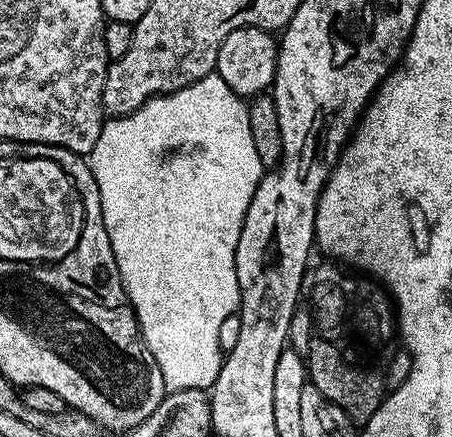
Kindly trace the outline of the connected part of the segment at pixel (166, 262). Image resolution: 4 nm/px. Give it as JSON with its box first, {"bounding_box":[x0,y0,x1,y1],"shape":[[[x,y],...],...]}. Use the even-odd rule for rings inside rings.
{"bounding_box":[90,74,266,392],"shape":[[[215,74],[202,78],[177,92],[154,96],[132,113],[109,119],[105,123],[104,129],[98,134],[98,142],[90,153],[90,167],[98,186],[106,234],[114,250],[114,258],[124,289],[129,302],[132,303],[132,308],[136,311],[136,321],[140,324],[140,333],[144,335],[146,346],[150,354],[154,354],[154,362],[158,362],[158,370],[162,370],[165,389],[168,392],[191,388],[211,389],[212,383],[218,378],[222,363],[218,329],[222,327],[222,322],[226,322],[226,318],[237,315],[240,306],[240,287],[236,273],[238,234],[242,230],[242,222],[250,206],[250,198],[254,198],[254,190],[266,171],[258,158],[258,150],[254,150],[254,134],[250,130],[248,104]]]}

